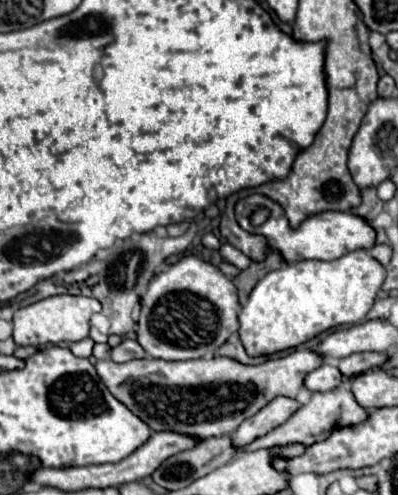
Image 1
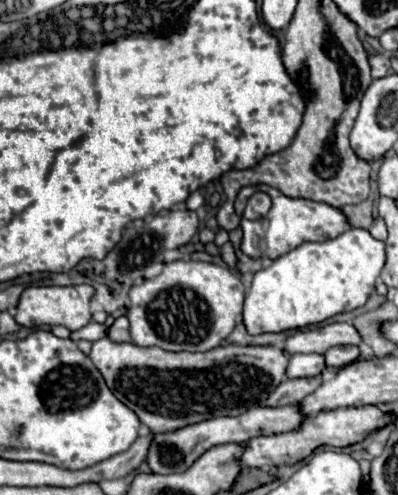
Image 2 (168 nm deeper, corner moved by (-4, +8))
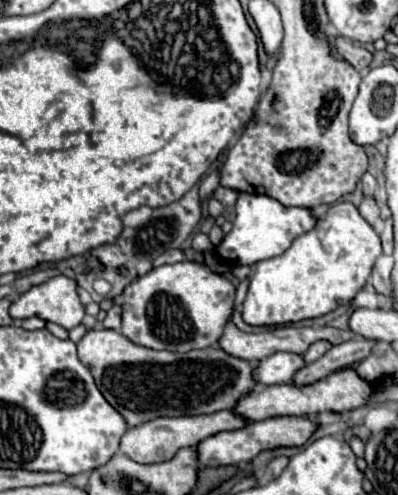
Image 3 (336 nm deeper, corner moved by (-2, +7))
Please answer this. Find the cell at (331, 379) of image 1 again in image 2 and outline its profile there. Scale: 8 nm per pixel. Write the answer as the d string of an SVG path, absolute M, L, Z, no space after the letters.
M296 354L288 358L286 378L310 378L322 374L326 368L324 356L320 354Z

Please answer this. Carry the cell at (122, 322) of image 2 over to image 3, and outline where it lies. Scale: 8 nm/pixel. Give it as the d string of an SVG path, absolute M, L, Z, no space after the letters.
M114 305L114 307L108 311L108 315L106 315L106 319L102 321L102 325L104 325L106 329L120 331L120 307L118 307L118 305Z

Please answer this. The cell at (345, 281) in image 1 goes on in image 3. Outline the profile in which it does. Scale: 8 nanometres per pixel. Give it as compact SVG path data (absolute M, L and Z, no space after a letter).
M336 203L316 227L294 239L282 255L258 261L242 307L248 325L286 325L322 317L348 305L366 285L374 261L382 255L378 233L362 219L352 203Z

